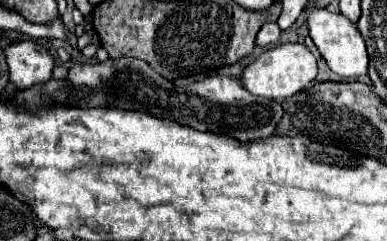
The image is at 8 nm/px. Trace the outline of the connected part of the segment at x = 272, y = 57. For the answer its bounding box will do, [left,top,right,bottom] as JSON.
[241,43,317,101]

